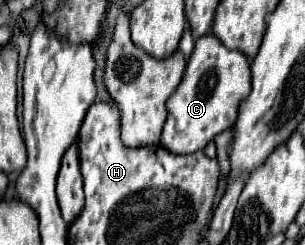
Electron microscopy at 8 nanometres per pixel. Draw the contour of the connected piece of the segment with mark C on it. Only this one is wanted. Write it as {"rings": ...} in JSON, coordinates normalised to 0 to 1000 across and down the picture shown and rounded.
{"rings":[[[662,143],[616,241],[603,322],[551,404],[551,486],[531,518],[525,584],[551,616],[616,633],[669,608],[708,551],[774,494],[787,412],[820,380],[820,257],[787,208],[754,208],[702,143]]]}

